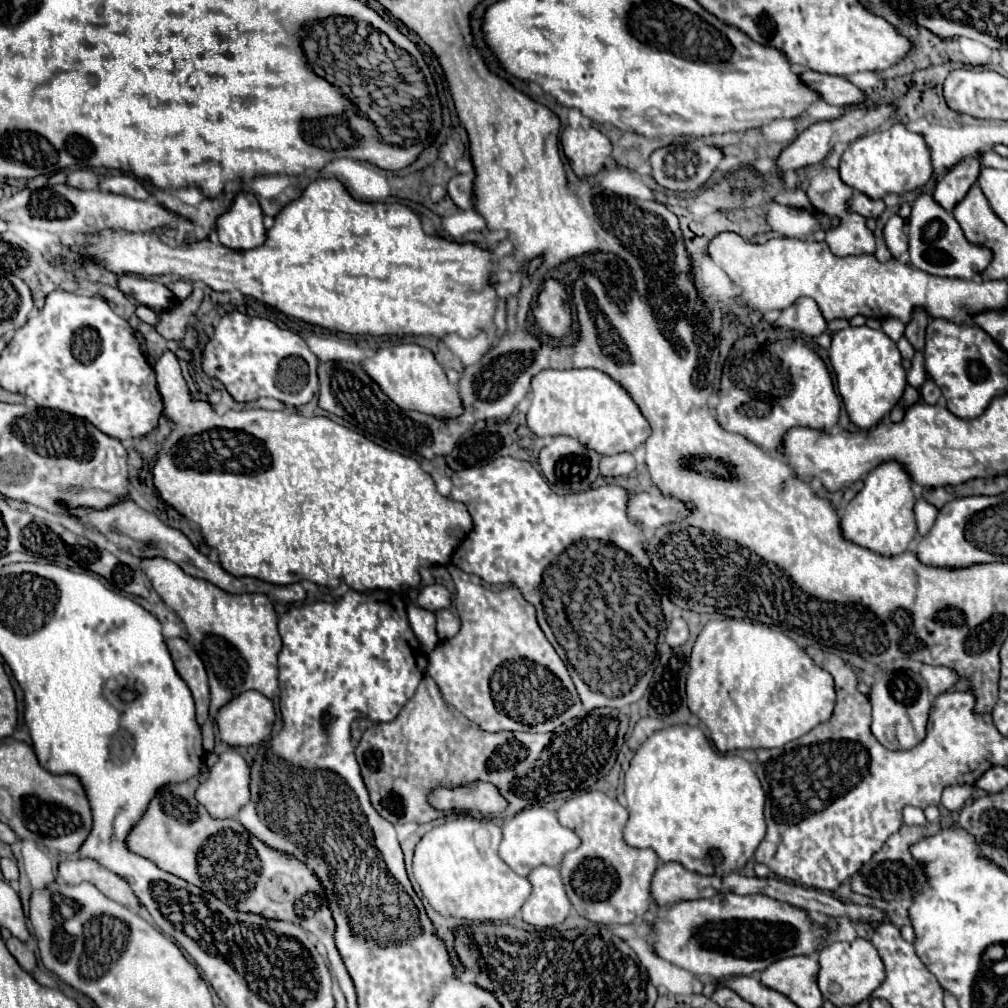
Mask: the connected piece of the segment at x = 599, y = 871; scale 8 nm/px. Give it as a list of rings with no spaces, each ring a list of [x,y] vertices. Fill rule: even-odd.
[[[593,790],[565,802],[557,816],[563,826],[571,828],[581,838],[581,846],[567,852],[559,868],[573,908],[595,924],[629,924],[641,918],[653,900],[651,878],[659,858],[655,850],[639,850],[623,840],[627,810],[615,798]]]

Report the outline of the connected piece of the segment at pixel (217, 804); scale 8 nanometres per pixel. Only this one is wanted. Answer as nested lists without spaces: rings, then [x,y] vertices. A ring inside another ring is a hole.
[[[227,750],[219,754],[219,760],[209,768],[207,778],[197,786],[195,798],[207,808],[211,818],[235,818],[239,808],[243,808],[243,804],[249,800],[249,782],[251,778],[247,762],[235,750]]]

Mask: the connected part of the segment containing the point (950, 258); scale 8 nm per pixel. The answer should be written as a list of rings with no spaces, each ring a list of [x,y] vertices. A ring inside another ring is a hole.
[[[921,194],[911,204],[909,218],[909,256],[911,264],[919,270],[925,270],[935,276],[971,280],[975,274],[981,274],[993,260],[993,252],[985,246],[971,244],[951,212],[943,210],[929,194]]]

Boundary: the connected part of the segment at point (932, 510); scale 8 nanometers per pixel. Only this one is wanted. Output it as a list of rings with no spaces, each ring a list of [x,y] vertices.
[[[917,498],[917,502],[915,502],[915,524],[917,524],[919,536],[925,536],[931,530],[935,516],[937,516],[937,508],[923,498]]]

